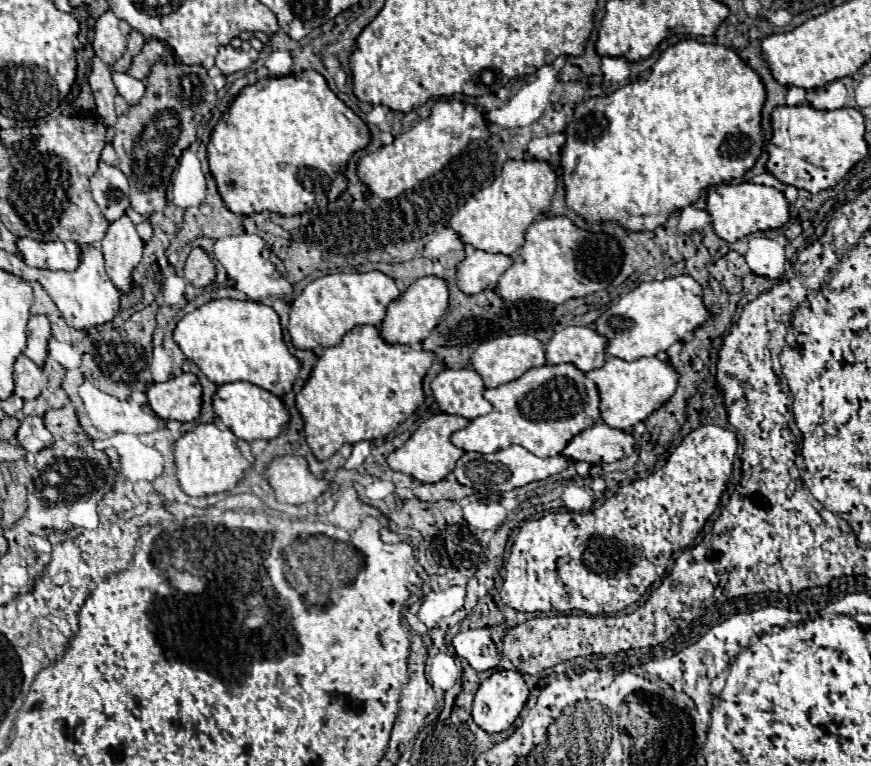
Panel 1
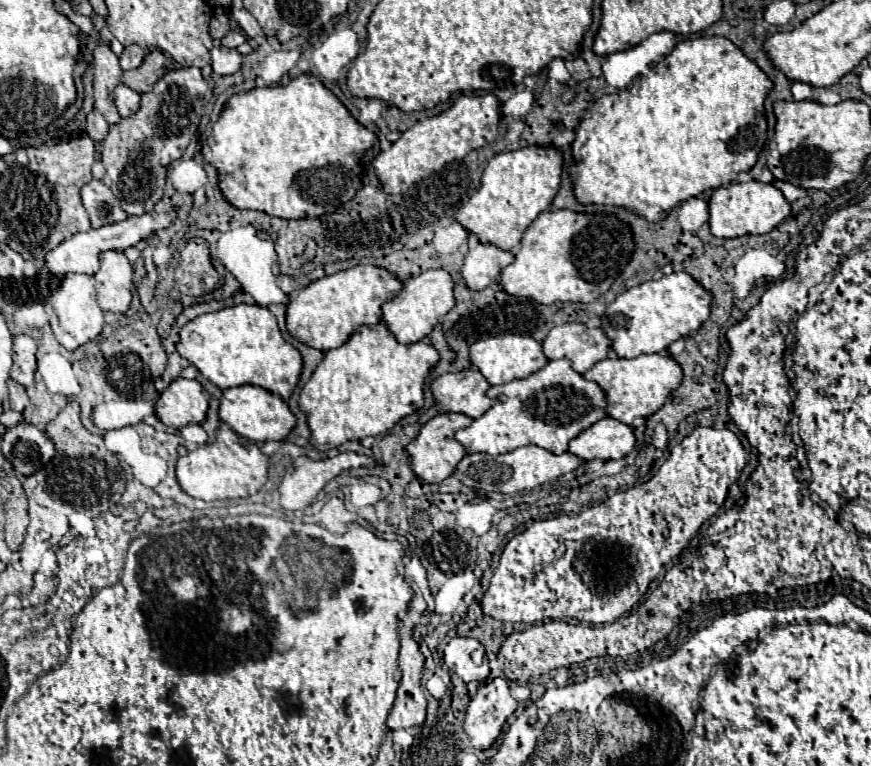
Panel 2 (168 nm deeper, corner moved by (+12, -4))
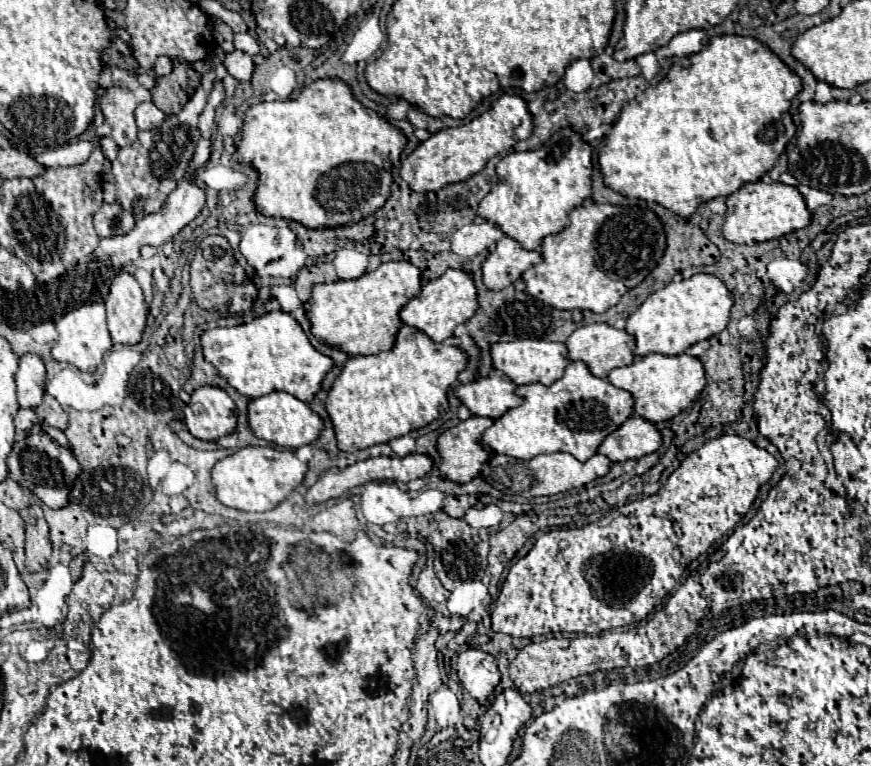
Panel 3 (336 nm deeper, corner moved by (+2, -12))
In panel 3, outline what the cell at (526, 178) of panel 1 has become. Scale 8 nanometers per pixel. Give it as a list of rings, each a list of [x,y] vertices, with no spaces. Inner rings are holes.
[[[562,128],[552,134],[552,138],[538,150],[532,152],[514,152],[504,156],[496,164],[498,186],[486,194],[486,198],[478,206],[478,216],[498,226],[506,236],[520,242],[524,250],[538,250],[540,242],[548,234],[560,232],[568,224],[568,212],[590,198],[590,174],[592,174],[592,148],[580,140],[580,136]]]

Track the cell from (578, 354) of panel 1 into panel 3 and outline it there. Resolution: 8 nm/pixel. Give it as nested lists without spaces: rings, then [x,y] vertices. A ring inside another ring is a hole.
[[[588,324],[574,330],[566,340],[566,348],[570,362],[584,362],[598,378],[634,360],[634,338],[626,330],[616,330],[608,324]]]

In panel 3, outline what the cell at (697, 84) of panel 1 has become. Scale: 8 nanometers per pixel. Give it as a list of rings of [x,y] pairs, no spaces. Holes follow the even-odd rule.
[[[714,36],[708,40],[708,44],[700,52],[676,60],[670,66],[668,74],[658,84],[648,86],[646,90],[636,94],[636,98],[632,98],[622,108],[620,116],[616,118],[616,122],[610,128],[610,134],[606,134],[604,144],[600,148],[600,154],[598,154],[598,164],[600,164],[602,178],[604,178],[604,186],[608,186],[610,190],[614,190],[626,198],[656,202],[656,204],[668,208],[670,212],[674,212],[682,218],[688,218],[690,214],[696,212],[696,208],[702,202],[708,202],[708,200],[718,198],[718,196],[726,198],[732,192],[736,192],[740,186],[744,186],[748,182],[758,182],[764,174],[768,174],[772,170],[778,156],[784,152],[786,142],[790,142],[790,138],[796,132],[796,126],[792,124],[788,108],[790,108],[790,100],[798,94],[800,88],[802,88],[800,78],[796,74],[790,74],[790,70],[786,70],[786,66],[782,66],[782,60],[776,54],[770,54],[770,50],[766,50],[766,46],[762,46],[762,42],[758,42],[754,38],[746,38],[746,36]]]

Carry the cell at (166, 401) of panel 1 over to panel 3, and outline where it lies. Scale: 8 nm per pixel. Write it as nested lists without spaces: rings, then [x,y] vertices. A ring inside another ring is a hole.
[[[202,386],[192,392],[190,402],[182,408],[186,430],[198,440],[218,440],[236,428],[232,398],[216,386]]]

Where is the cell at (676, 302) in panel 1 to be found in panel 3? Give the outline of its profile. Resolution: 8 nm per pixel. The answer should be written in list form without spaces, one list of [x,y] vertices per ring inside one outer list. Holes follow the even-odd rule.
[[[694,274],[688,280],[670,282],[662,290],[650,294],[636,312],[626,320],[626,332],[636,338],[636,356],[646,354],[664,354],[676,356],[700,340],[722,332],[730,318],[730,308],[734,300],[728,288],[710,274]]]

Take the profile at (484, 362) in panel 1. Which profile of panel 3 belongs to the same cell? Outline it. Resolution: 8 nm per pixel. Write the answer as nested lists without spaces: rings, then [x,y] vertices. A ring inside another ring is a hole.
[[[528,338],[528,340],[514,340],[514,342],[498,342],[490,350],[492,354],[492,364],[496,370],[506,374],[516,386],[524,384],[544,384],[550,386],[556,382],[562,374],[564,368],[568,366],[566,360],[566,346],[560,342],[546,342],[538,338]]]

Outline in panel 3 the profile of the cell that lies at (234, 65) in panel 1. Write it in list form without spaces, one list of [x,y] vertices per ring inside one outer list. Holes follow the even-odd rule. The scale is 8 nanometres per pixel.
[[[234,50],[234,52],[226,54],[224,66],[226,66],[228,74],[234,76],[236,80],[250,80],[252,70],[254,70],[252,58],[246,52],[240,52],[240,50]]]

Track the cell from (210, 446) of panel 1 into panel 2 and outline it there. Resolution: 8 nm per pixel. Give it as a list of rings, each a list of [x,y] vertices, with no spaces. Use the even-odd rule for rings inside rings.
[[[222,424],[216,432],[214,442],[208,442],[198,450],[180,456],[176,464],[176,478],[186,494],[206,502],[226,498],[248,498],[266,484],[268,466],[270,460],[256,442],[234,434],[228,424]]]

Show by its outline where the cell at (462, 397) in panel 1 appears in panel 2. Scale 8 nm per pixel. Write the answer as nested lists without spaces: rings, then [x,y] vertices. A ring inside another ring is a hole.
[[[468,368],[468,370],[462,370],[462,372],[454,372],[454,374],[442,374],[432,382],[432,392],[436,396],[436,402],[442,404],[446,408],[446,412],[462,412],[470,418],[482,416],[496,402],[504,400],[504,398],[488,398],[486,396],[488,388],[490,388],[488,380],[476,368]]]

